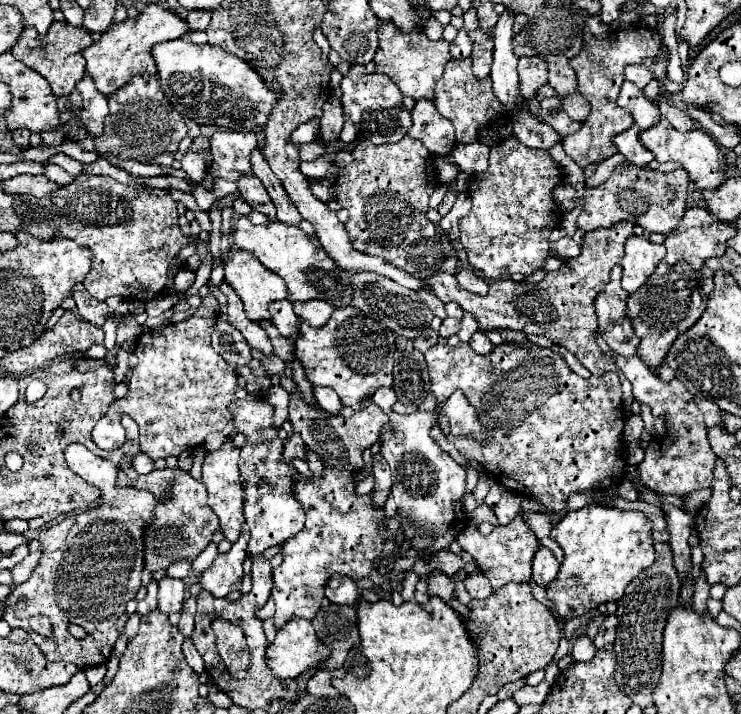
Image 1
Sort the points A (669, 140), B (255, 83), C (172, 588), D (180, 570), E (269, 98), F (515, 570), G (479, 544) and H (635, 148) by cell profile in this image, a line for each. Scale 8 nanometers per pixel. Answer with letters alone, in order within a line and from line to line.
A
B E
C
D
F G
H

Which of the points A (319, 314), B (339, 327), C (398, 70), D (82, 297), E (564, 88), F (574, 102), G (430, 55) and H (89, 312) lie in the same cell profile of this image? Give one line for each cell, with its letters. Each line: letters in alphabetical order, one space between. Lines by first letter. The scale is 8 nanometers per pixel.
A
B
C G
D H
E
F

